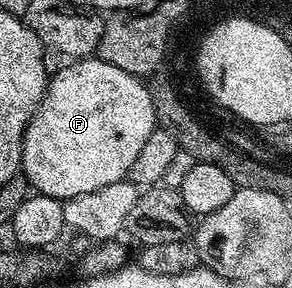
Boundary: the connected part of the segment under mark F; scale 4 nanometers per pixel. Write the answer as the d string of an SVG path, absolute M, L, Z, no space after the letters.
M96 56L62 66L65 67L54 78L52 75L48 79L43 100L25 129L21 170L36 193L64 200L122 181L131 164L135 164L135 156L139 156L147 136L158 129L159 123L150 87L145 87L138 75L123 72L123 68L115 68L115 64L107 64Z

